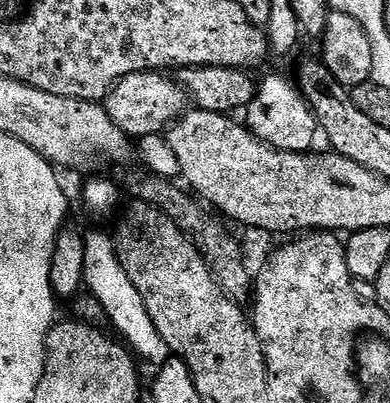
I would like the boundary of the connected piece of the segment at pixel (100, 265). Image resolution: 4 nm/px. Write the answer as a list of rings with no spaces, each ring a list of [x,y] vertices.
[[[95,231],[84,238],[85,265],[83,266],[83,282],[86,290],[103,307],[103,315],[113,326],[119,330],[118,338],[144,364],[155,363],[161,365],[169,357],[165,341],[161,341],[161,335],[157,333],[157,325],[149,317],[149,309],[145,309],[145,301],[137,289],[133,289],[133,281],[129,281],[129,273],[121,269],[121,261],[115,252],[115,240],[110,234],[102,235]]]

